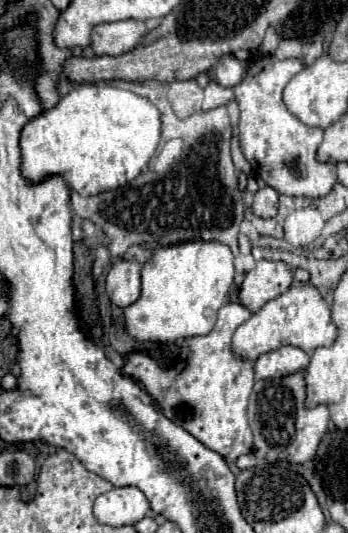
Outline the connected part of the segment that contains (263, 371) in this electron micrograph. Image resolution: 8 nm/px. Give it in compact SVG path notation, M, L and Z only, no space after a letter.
M283 346L269 354L263 354L255 362L255 380L281 378L295 372L303 372L309 366L309 356L295 346Z

